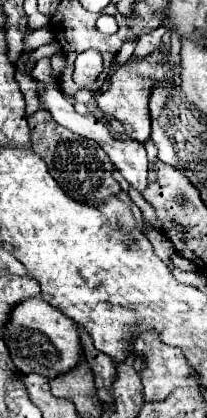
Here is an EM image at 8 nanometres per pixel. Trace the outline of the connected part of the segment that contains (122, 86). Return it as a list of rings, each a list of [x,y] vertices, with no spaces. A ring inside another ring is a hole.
[[[155,51],[151,53],[149,57],[145,59],[139,59],[139,61],[133,61],[129,59],[123,67],[119,67],[111,79],[109,79],[109,89],[103,91],[99,97],[97,97],[97,103],[99,103],[99,109],[105,111],[105,113],[111,113],[119,123],[123,123],[125,127],[125,133],[139,141],[139,143],[145,143],[151,135],[151,121],[149,121],[149,95],[151,95],[151,89],[159,83],[165,83],[169,85],[171,83],[171,67],[169,67],[169,61],[167,61],[167,53],[163,51]]]

